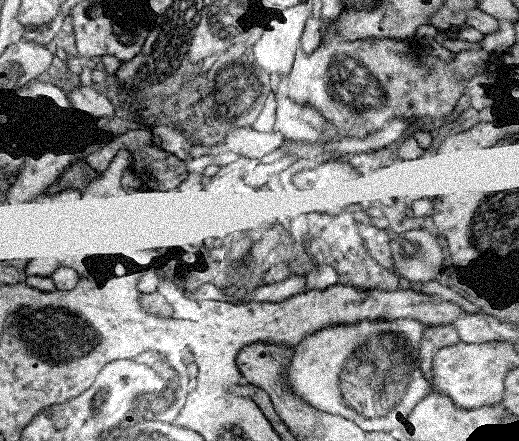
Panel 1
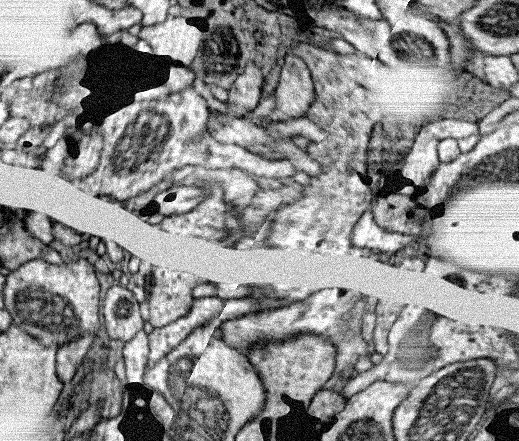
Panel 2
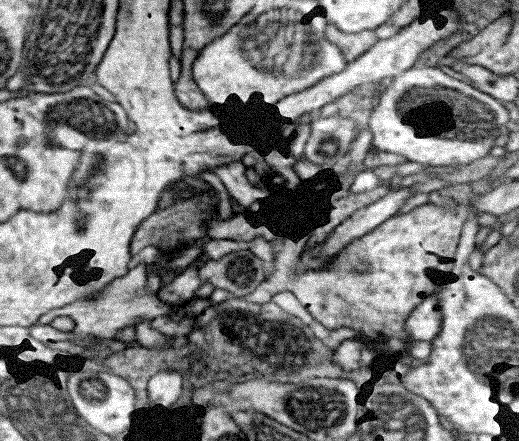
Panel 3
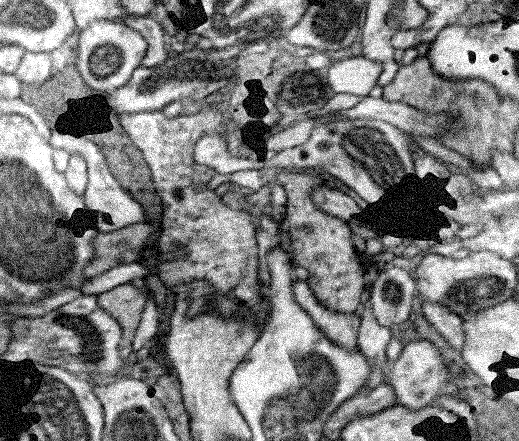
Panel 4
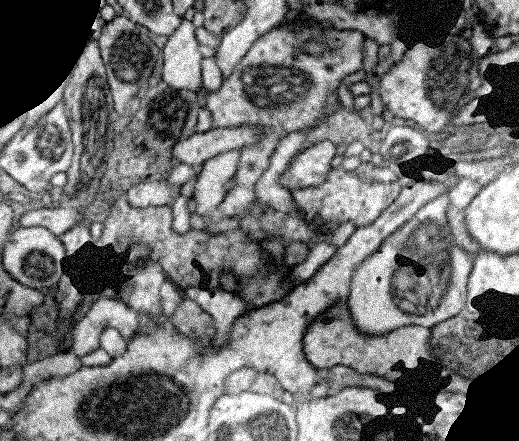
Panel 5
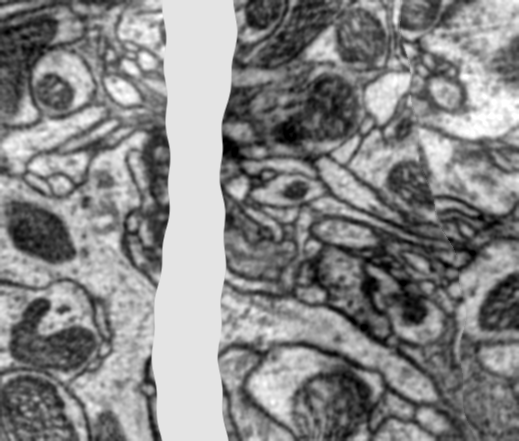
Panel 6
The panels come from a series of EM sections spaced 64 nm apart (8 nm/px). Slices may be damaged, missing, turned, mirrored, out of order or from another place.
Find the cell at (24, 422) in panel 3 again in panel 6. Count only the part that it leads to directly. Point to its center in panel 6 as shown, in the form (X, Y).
(1, 88)

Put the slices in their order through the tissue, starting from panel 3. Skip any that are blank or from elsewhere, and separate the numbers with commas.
3, 6, 1, 5, 2, 4

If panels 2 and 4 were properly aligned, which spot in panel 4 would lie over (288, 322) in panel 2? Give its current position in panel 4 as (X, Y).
(223, 308)

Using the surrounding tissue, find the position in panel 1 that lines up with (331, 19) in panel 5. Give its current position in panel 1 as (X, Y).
(443, 66)

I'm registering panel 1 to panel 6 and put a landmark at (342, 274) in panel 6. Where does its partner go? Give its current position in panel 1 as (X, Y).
(337, 242)

